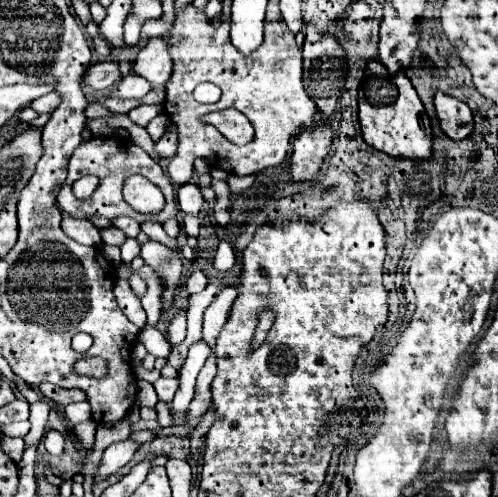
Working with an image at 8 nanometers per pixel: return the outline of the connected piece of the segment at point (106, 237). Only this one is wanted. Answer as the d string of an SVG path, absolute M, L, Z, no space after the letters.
M106 228L106 230L100 230L100 234L102 234L102 242L104 244L124 244L124 240L126 240L126 236L124 236L124 232L122 230L118 230L118 228Z

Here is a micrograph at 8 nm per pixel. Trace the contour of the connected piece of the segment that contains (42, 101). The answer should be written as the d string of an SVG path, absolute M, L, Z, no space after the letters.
M50 92L50 94L46 94L46 96L38 98L38 100L34 100L34 102L32 102L32 108L34 108L38 114L44 114L44 112L52 114L52 112L58 108L60 100L62 100L62 98L60 98L58 92Z

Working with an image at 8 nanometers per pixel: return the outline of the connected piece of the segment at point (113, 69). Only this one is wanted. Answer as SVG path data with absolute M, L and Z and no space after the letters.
M98 62L98 64L92 64L88 74L84 74L84 84L94 88L96 92L112 86L118 80L120 80L118 62Z

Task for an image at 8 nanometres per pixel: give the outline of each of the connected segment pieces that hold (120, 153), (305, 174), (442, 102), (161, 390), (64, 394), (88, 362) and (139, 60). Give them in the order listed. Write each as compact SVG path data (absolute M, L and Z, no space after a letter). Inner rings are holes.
M98 136L98 138L90 138L86 142L82 142L80 148L76 148L76 152L72 154L70 164L68 164L68 178L66 178L66 182L64 182L64 186L60 188L60 194L58 194L58 206L66 214L70 214L74 218L88 218L88 216L96 216L98 214L98 216L104 216L104 218L112 220L112 218L124 214L124 216L130 216L130 218L134 218L138 222L144 222L144 220L150 220L152 218L152 220L156 220L160 224L166 222L168 218L174 218L178 214L178 204L176 204L176 198L174 198L174 186L172 186L170 178L164 174L164 170L160 168L160 164L154 162L130 138L120 138L120 136L108 136L108 138L106 136ZM86 174L98 176L100 184L98 184L98 188L94 190L94 194L90 198L78 200L72 194L72 184L78 178L86 176ZM134 174L142 174L144 178L152 180L152 184L156 184L162 190L162 194L166 198L166 206L164 206L164 210L160 214L156 214L156 216L138 214L128 202L124 202L124 198L122 198L122 184L124 184L124 180L128 176L134 176Z
M330 124L296 134L290 156L292 182L314 182L318 178L322 162L330 152L332 138L334 130Z
M436 92L434 108L436 108L436 118L440 122L440 128L448 138L464 140L472 132L474 118L466 102L456 100L444 92Z
M158 378L156 382L154 382L154 388L156 388L156 392L158 392L158 398L162 400L162 402L172 402L172 398L174 398L174 394L176 394L176 390L178 390L178 378Z
M42 382L40 384L40 392L50 398L52 402L56 404L62 404L62 406L68 406L72 402L80 402L80 398L76 398L76 390L64 390L64 388L58 388L58 386L52 386L50 382Z
M84 356L84 358L80 358L74 364L74 372L80 374L80 376L100 378L100 376L106 376L106 364L100 358L88 358L88 356Z
M152 38L146 48L142 48L134 60L134 74L152 74L152 86L164 88L172 74L172 60L168 56L166 42L162 38Z

